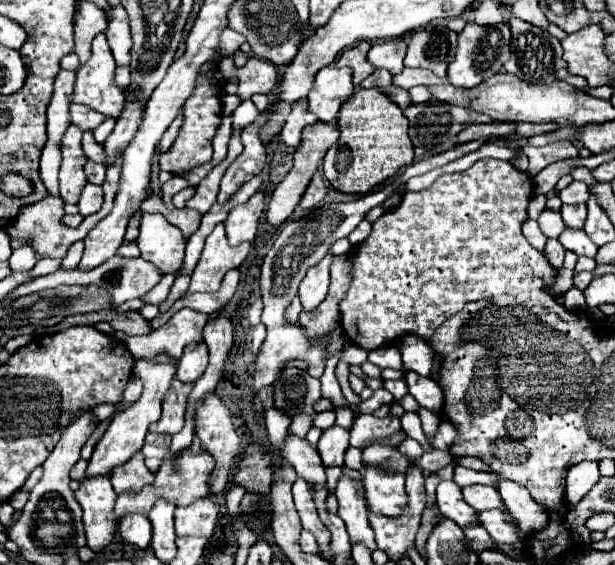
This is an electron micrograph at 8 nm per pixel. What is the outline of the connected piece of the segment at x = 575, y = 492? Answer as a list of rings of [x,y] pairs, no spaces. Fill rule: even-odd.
[[[581,461],[577,465],[573,465],[567,473],[567,503],[571,507],[575,507],[589,491],[591,485],[595,485],[599,481],[599,465],[597,461]]]

